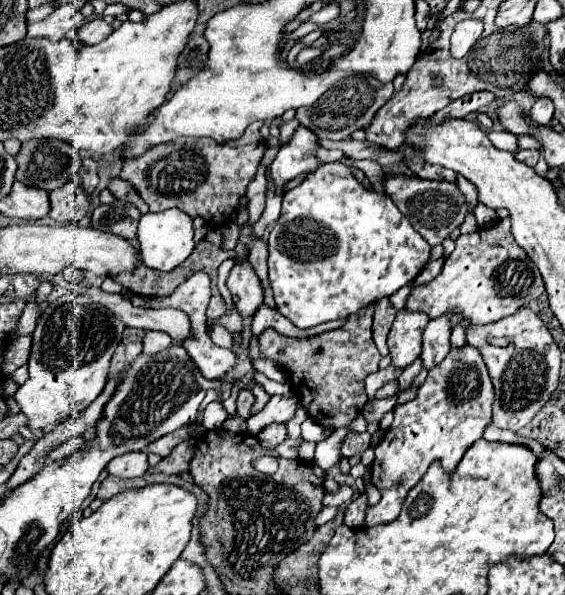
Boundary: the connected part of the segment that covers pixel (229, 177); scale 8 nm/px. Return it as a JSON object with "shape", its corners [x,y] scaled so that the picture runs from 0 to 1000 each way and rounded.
{"shape":[[[460,203],[448,205],[425,234],[400,244],[386,244],[375,234],[315,234],[301,244],[273,247],[273,254],[258,254],[248,267],[223,267],[212,301],[227,304],[248,324],[269,358],[308,348],[340,368],[358,365],[368,378],[393,382],[396,361],[411,361],[421,351],[425,331],[450,301],[471,254],[460,225],[464,210]]]}

